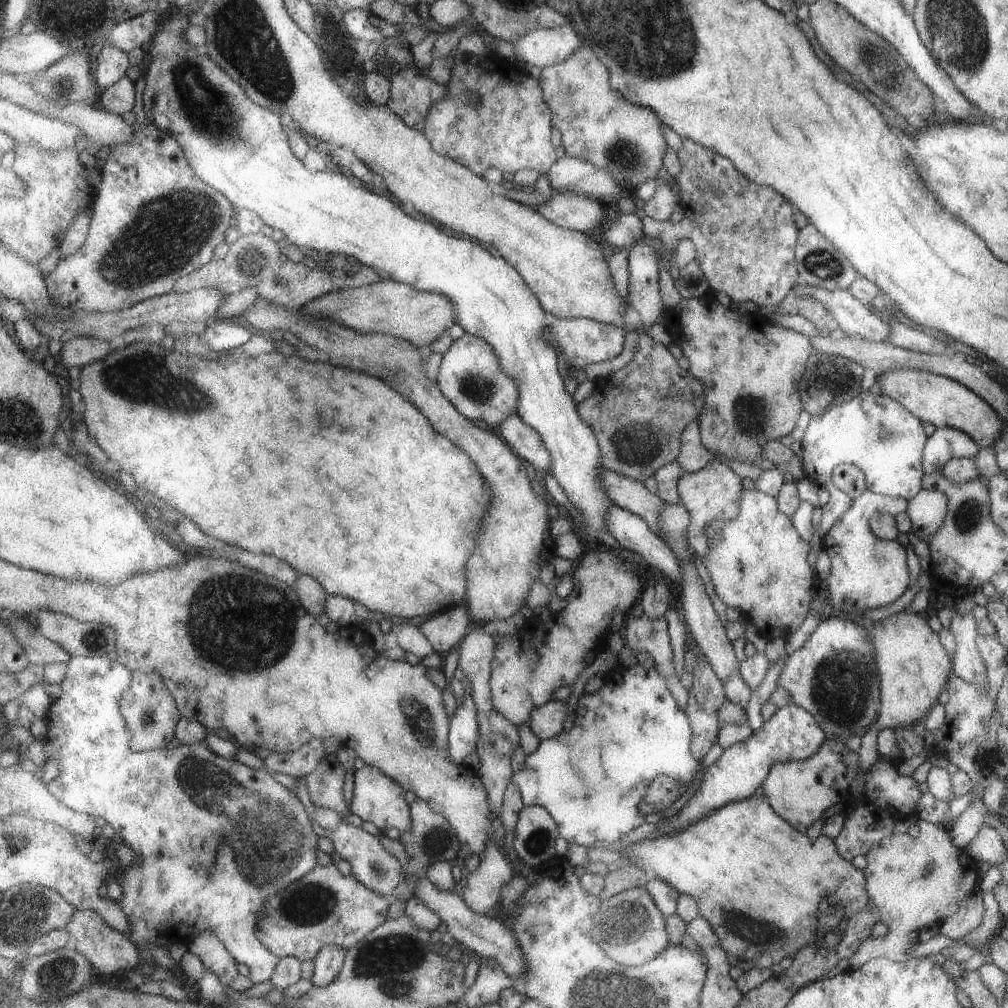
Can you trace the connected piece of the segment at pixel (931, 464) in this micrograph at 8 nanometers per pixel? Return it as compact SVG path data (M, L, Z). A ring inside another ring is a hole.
M936 427L934 433L927 438L921 465L925 474L940 472L950 459L973 459L980 449L976 442L965 432L950 427Z

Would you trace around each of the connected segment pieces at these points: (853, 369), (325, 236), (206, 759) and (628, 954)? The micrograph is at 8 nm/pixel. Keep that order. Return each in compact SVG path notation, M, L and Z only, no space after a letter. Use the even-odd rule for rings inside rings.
M814 352L807 360L804 374L798 385L798 394L803 410L808 411L812 417L818 416L829 406L836 406L852 400L861 393L860 382L863 370L864 368L853 360L838 355Z
M182 10L178 12L173 18L170 24L164 26L162 30L157 34L154 42L147 49L146 62L148 64L146 68L146 80L147 80L147 89L145 92L145 105L147 108L148 116L154 124L157 124L162 130L166 132L174 132L174 136L178 136L178 142L186 148L186 154L190 156L190 162L194 164L194 170L198 172L198 176L202 176L210 186L218 188L222 194L230 196L230 200L234 200L234 204L238 204L238 208L252 208L256 210L258 214L265 220L265 224L272 226L274 229L282 230L288 238L290 247L294 249L304 249L310 248L318 250L320 252L325 252L328 255L342 255L346 257L354 257L358 259L364 265L372 267L382 278L394 279L395 281L409 284L414 288L417 288L419 291L431 292L431 293L440 293L442 296L449 297L453 301L454 308L457 309L457 322L460 323L467 332L471 332L474 336L482 337L488 344L491 344L494 352L497 353L497 356L500 358L501 368L505 369L506 373L509 373L511 377L514 377L514 380L517 381L517 384L520 385L520 403L518 403L517 414L521 418L521 421L525 425L528 425L530 428L533 428L542 439L543 446L546 447L546 450L550 455L551 467L549 468L549 474L552 474L556 478L557 482L560 485L560 488L566 494L566 498L578 509L578 512L584 516L584 524L587 529L587 532L594 534L596 536L598 532L609 532L607 528L607 518L606 513L610 505L614 505L609 496L606 494L605 489L601 485L599 472L602 469L602 466L599 464L600 460L600 449L597 438L594 436L592 429L580 418L576 403L569 396L569 394L564 390L564 382L560 378L558 373L558 358L556 358L556 352L554 348L542 340L542 332L544 332L544 326L546 322L542 320L544 318L544 310L540 308L536 296L532 294L532 290L522 282L520 274L502 258L490 254L488 250L484 250L478 242L474 242L473 238L468 238L468 236L450 236L448 232L444 234L444 230L440 226L436 226L434 222L426 222L426 220L420 220L416 216L410 215L407 212L404 212L402 208L404 205L398 202L396 198L390 198L389 196L380 196L376 192L372 192L368 188L368 184L364 184L360 178L352 176L342 176L340 172L330 172L330 176L312 176L312 172L306 168L306 164L292 152L292 144L288 140L288 134L284 130L284 122L282 122L282 116L276 114L274 110L270 108L264 108L260 104L256 104L248 92L244 90L244 86L240 82L236 82L222 66L220 66L216 61L212 60L212 57L204 51L204 49L194 49L191 48L184 41L184 28L191 24L192 12L188 10Z
M107 655L92 658L84 658L84 656L72 658L69 662L68 674L60 685L61 693L53 700L51 709L42 719L47 724L47 733L44 735L46 756L48 756L48 760L50 758L58 760L58 764L62 766L62 772L56 780L52 780L50 790L54 792L54 796L58 796L58 800L62 800L66 806L70 806L75 811L88 812L92 816L104 816L112 824L115 834L141 855L141 863L134 863L117 878L117 881L124 888L123 897L119 900L119 903L125 906L126 912L130 915L130 920L133 920L132 932L128 936L139 947L142 947L142 950L162 947L169 952L174 944L185 944L190 949L193 940L210 930L217 933L218 938L224 942L230 952L233 952L240 963L246 964L250 968L251 979L256 984L271 980L283 958L274 954L262 942L261 937L258 938L261 934L258 932L258 922L261 922L262 916L266 914L264 906L274 894L286 890L290 884L304 878L318 866L318 849L320 849L319 844L322 836L315 828L314 818L302 802L301 797L294 789L281 784L268 768L254 770L250 765L240 764L240 762L229 758L222 758L222 756L214 754L206 744L198 744L198 746L196 744L192 744L192 746L184 744L184 746L178 746L178 748L170 746L170 748L164 748L162 752L134 752L131 744L133 732L121 709L121 698L125 693L124 690L128 690L132 686L132 672L122 662L110 660ZM264 812L266 812L266 850L264 850L264 820L262 820Z
M646 887L629 888L602 900L593 920L591 937L607 957L627 967L643 965L670 944L666 914L654 904Z

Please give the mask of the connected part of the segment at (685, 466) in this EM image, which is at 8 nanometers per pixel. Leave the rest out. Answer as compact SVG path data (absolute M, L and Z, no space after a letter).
M698 420L690 421L681 434L680 452L677 461L684 473L693 473L704 468L712 459L722 458L710 452L701 441Z

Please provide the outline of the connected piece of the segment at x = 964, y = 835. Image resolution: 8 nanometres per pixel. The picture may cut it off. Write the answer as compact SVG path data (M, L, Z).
M976 797L975 800L976 802L968 804L966 810L957 816L953 827L949 830L954 846L959 849L966 850L968 844L985 824L987 806L980 797Z

